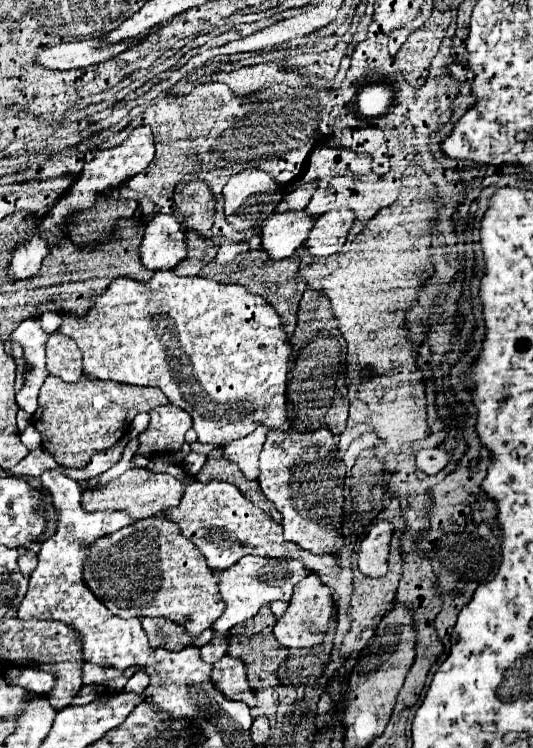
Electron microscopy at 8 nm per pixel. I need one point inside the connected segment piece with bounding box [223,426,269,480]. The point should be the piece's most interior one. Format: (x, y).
(245, 452)

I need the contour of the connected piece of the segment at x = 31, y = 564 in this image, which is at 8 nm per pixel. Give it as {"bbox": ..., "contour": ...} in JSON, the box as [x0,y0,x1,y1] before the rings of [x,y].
{"bbox":[19,550,37,576],"contour":[[[25,550],[19,556],[19,570],[23,576],[29,576],[35,570],[35,564],[37,564],[37,554],[33,550]]]}

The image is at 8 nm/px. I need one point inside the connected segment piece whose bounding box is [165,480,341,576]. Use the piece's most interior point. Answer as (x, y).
(216, 517)

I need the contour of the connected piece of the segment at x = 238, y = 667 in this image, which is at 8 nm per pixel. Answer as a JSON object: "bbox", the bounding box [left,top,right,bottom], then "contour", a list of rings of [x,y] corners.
{"bbox":[211,656,255,708],"contour":[[[223,656],[223,660],[213,664],[211,676],[213,684],[219,688],[219,692],[223,692],[223,696],[245,702],[249,708],[255,706],[255,692],[247,682],[247,670],[241,658]]]}

